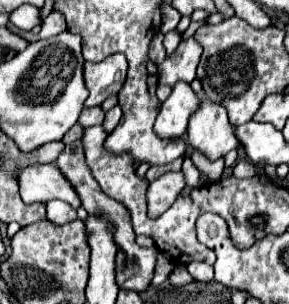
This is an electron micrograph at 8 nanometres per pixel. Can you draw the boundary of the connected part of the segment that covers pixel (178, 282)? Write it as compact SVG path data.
M177 264L169 276L169 281L174 287L182 287L193 280L184 264Z

